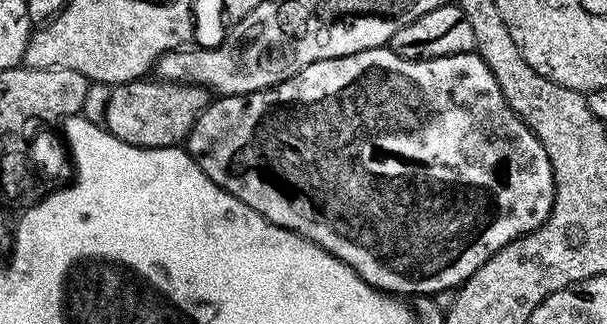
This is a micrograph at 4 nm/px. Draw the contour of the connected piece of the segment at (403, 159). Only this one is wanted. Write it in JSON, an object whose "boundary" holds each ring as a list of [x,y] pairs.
{"boundary":[[[383,46],[381,48],[369,48],[363,52],[348,54],[340,58],[328,58],[320,62],[312,62],[308,66],[304,66],[304,70],[300,70],[295,76],[280,82],[274,88],[265,88],[259,92],[249,92],[243,96],[218,96],[211,99],[191,128],[188,137],[188,151],[198,161],[199,166],[204,170],[204,174],[213,184],[226,189],[227,192],[231,192],[237,200],[245,202],[249,208],[259,212],[265,220],[281,228],[292,230],[296,234],[308,238],[313,244],[319,244],[325,252],[330,252],[336,258],[343,260],[346,267],[356,270],[358,277],[364,282],[368,282],[373,288],[377,288],[378,291],[387,294],[397,294],[402,298],[414,298],[419,294],[435,294],[457,289],[469,276],[476,274],[476,270],[480,270],[480,266],[484,266],[484,262],[488,262],[488,258],[492,258],[492,254],[496,254],[501,248],[508,246],[508,242],[512,242],[521,236],[527,236],[529,232],[537,230],[548,218],[548,214],[552,210],[552,202],[554,201],[554,175],[552,174],[552,166],[548,162],[548,154],[544,154],[544,146],[540,146],[534,131],[510,109],[510,103],[504,98],[504,94],[492,74],[492,70],[484,63],[477,51],[474,50],[461,52],[455,56],[437,56],[431,60],[406,60],[403,56],[398,56],[394,53],[390,47]]]}

